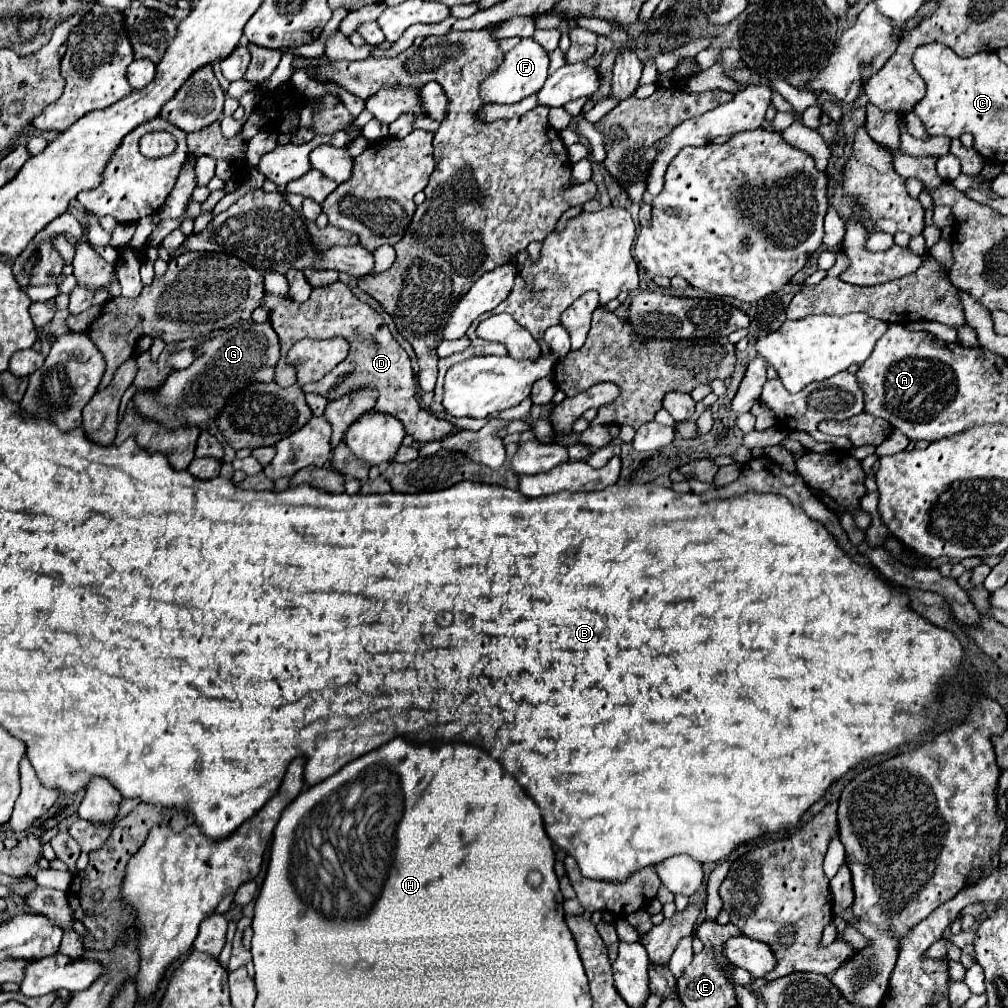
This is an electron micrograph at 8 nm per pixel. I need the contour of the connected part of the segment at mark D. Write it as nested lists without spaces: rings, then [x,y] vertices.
[[[335,281],[325,287],[315,287],[311,291],[311,297],[305,303],[297,303],[289,297],[265,293],[265,297],[261,299],[261,307],[269,309],[269,321],[281,341],[281,359],[275,369],[275,381],[281,387],[291,387],[297,383],[297,369],[285,361],[293,343],[301,341],[303,337],[317,337],[317,339],[345,337],[349,341],[347,359],[341,361],[321,381],[303,385],[301,387],[303,393],[315,393],[315,395],[321,395],[333,401],[349,393],[355,393],[359,389],[371,387],[373,391],[379,391],[373,411],[397,417],[403,423],[405,433],[411,435],[419,443],[443,439],[455,429],[449,421],[437,419],[427,409],[419,407],[415,399],[415,373],[411,369],[411,361],[407,353],[393,339],[383,317],[373,307],[369,307],[365,301],[357,299],[345,283]]]

